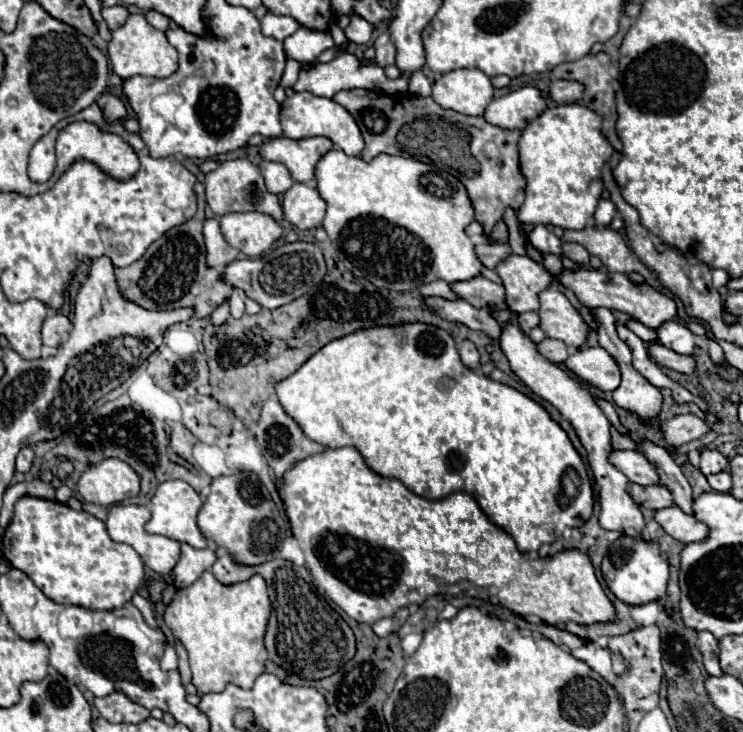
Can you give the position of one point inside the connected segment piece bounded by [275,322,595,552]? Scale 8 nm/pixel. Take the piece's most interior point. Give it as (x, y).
(399, 394)

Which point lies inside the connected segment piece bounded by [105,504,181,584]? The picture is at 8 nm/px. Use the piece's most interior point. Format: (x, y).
(126, 523)

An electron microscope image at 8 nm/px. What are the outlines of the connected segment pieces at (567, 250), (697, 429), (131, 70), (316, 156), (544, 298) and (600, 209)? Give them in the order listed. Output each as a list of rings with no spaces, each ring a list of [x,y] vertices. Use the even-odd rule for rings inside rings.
[[[565,242],[563,244],[563,254],[567,258],[571,258],[579,266],[587,266],[589,264],[589,252],[581,244],[577,244],[577,242]]]
[[[681,414],[663,424],[663,434],[667,438],[667,444],[671,444],[671,446],[681,446],[681,444],[693,442],[693,440],[705,436],[707,432],[711,432],[709,422],[695,414]]]
[[[131,14],[127,18],[127,24],[121,28],[113,30],[113,38],[107,46],[107,54],[113,66],[113,72],[121,76],[123,80],[143,74],[143,76],[153,76],[153,78],[167,78],[179,68],[179,56],[177,50],[165,40],[165,32],[157,32],[143,14]]]
[[[285,136],[271,138],[261,146],[261,156],[271,162],[281,162],[289,168],[293,180],[303,184],[315,182],[315,166],[329,150],[333,150],[329,138],[301,138],[291,140]]]
[[[555,284],[539,294],[539,302],[541,328],[549,338],[563,340],[569,348],[581,348],[587,342],[591,328]]]
[[[601,200],[599,206],[597,206],[597,212],[595,212],[595,222],[597,222],[599,226],[609,226],[615,214],[617,214],[617,208],[613,206],[613,202]]]

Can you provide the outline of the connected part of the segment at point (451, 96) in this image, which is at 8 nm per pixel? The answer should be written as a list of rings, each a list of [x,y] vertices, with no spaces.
[[[461,68],[443,74],[433,84],[433,100],[441,108],[449,108],[467,116],[483,116],[493,100],[495,86],[491,78],[475,68]]]

